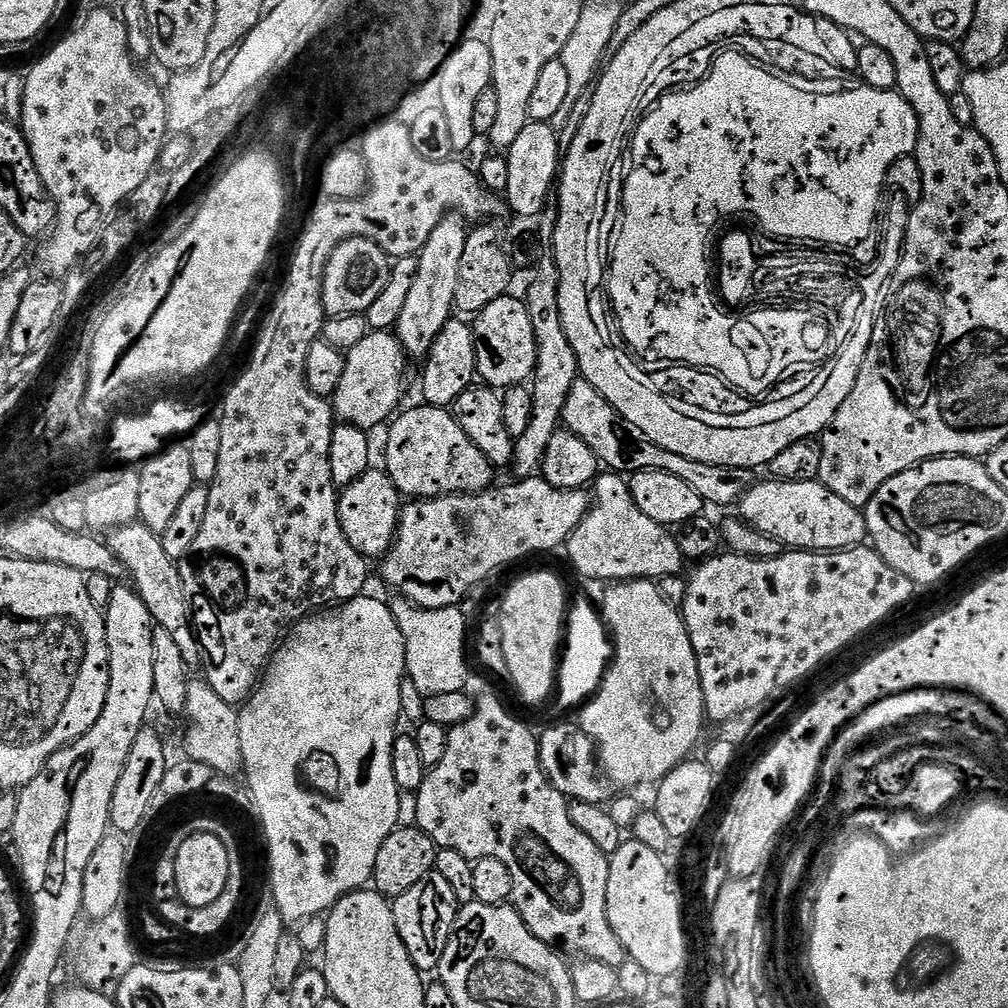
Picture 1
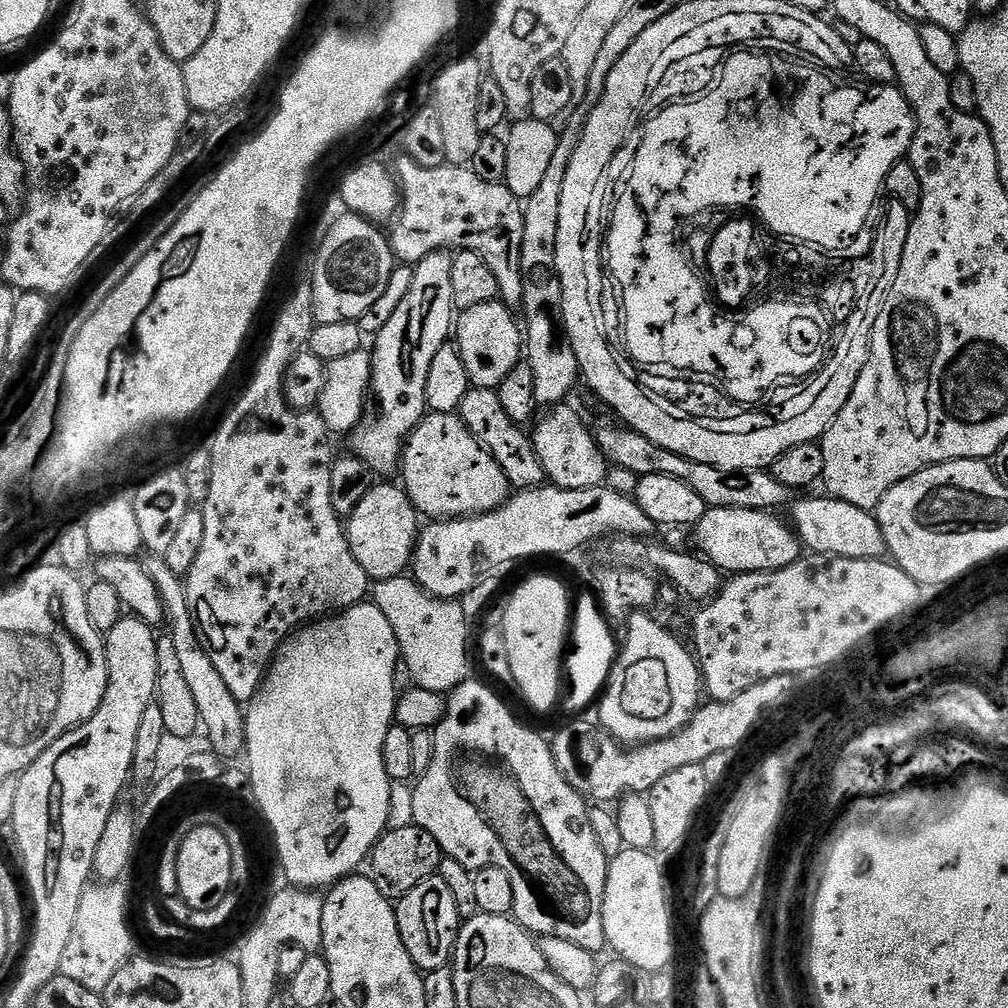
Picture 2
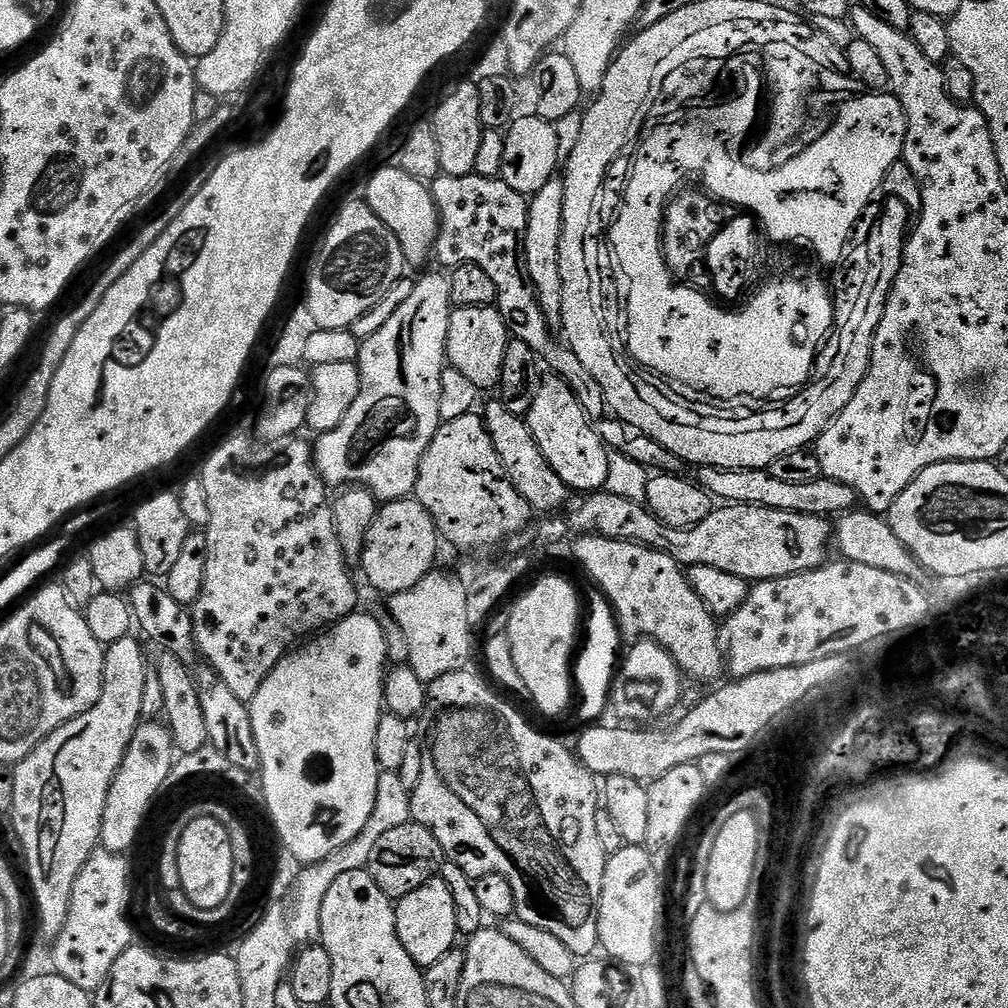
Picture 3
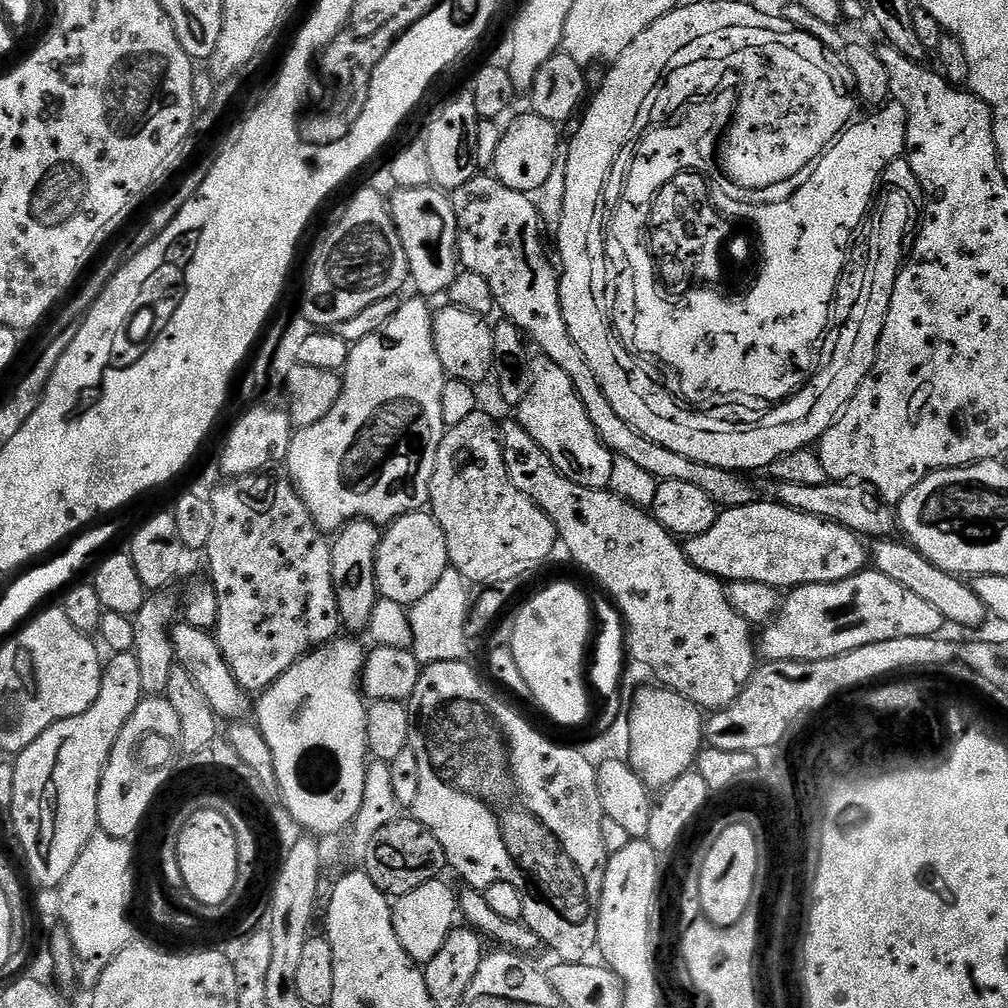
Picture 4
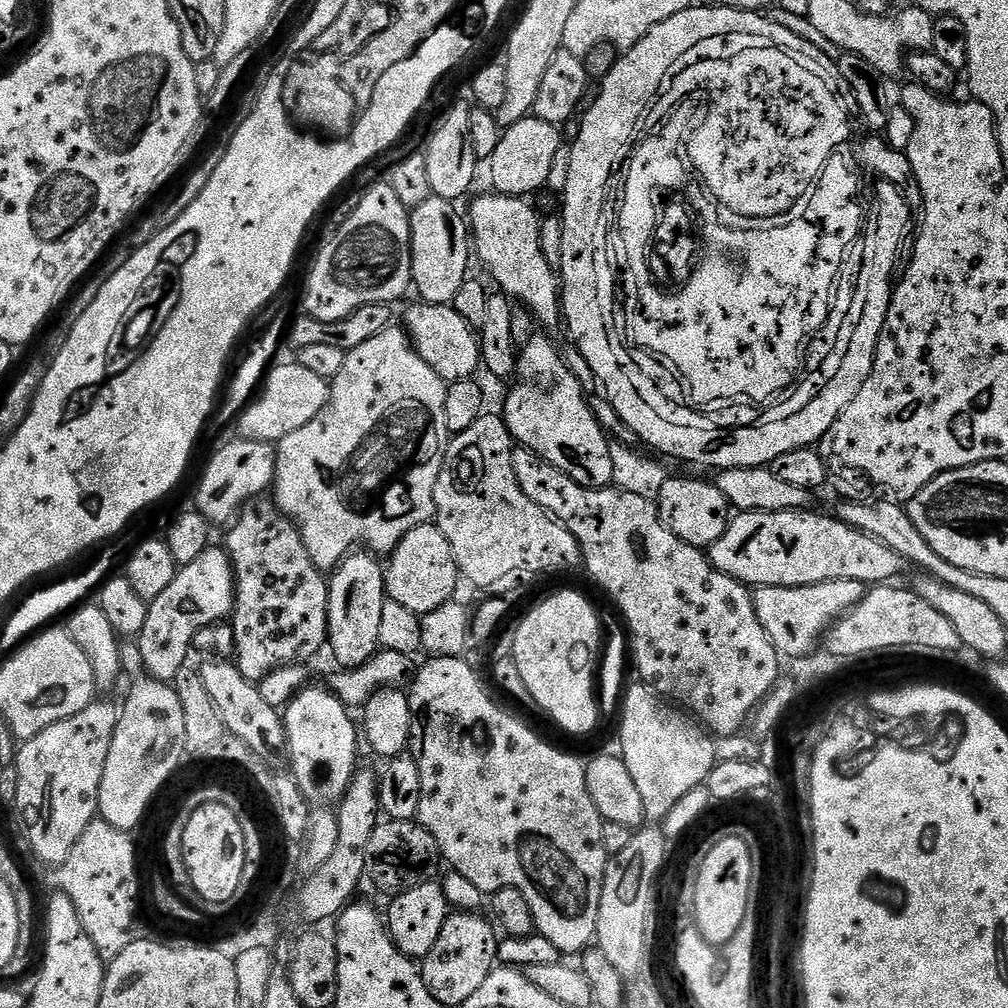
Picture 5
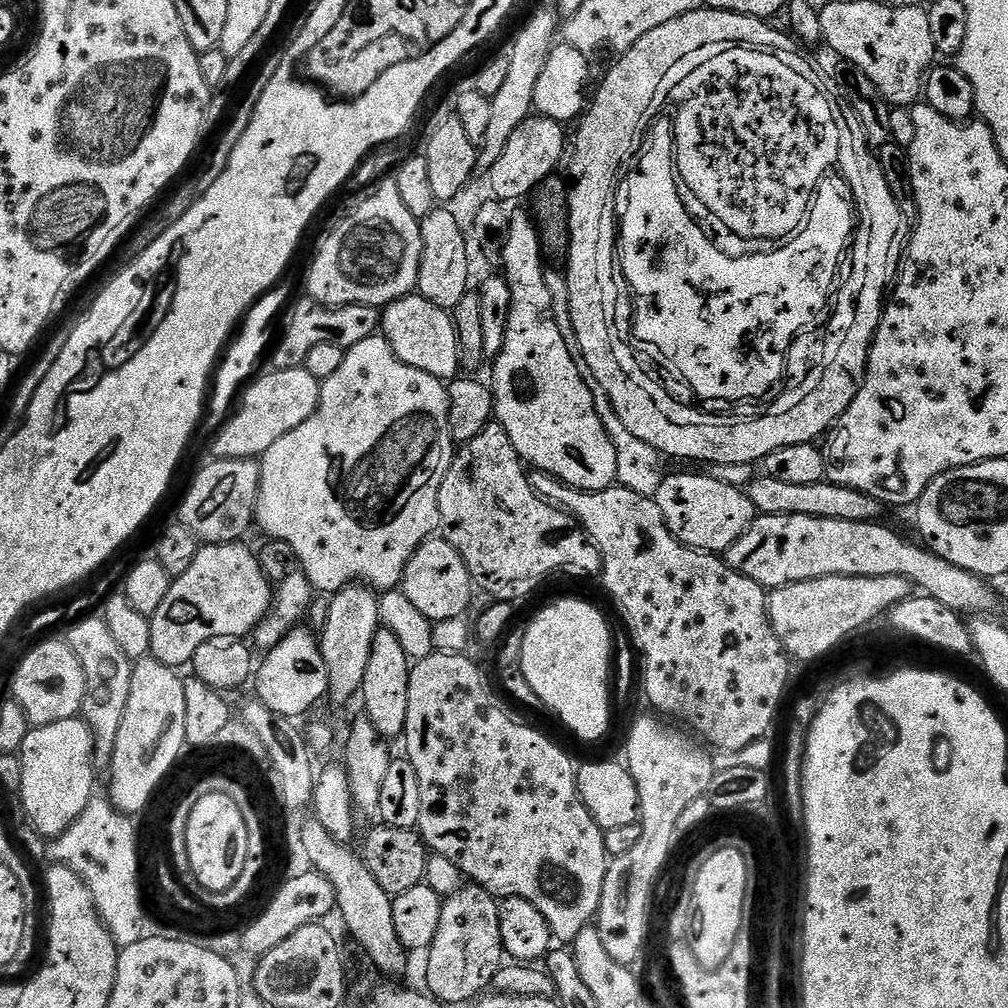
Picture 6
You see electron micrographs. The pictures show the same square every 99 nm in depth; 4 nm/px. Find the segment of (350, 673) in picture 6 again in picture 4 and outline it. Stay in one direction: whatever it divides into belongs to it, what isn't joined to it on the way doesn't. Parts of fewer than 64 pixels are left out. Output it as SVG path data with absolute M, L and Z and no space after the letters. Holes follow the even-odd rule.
M352 520L335 533L331 541L334 594L338 598L340 622L349 633L360 634L368 627L378 599L376 590L376 548L380 545L381 525L369 520Z

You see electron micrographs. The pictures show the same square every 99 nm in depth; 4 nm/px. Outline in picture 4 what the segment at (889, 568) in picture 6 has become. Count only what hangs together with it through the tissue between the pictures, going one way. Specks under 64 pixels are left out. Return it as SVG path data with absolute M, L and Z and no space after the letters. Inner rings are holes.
M779 502L771 503L723 509L710 530L683 541L689 562L724 582L749 580L777 590L804 584L836 584L869 567L869 549L856 533L829 520L785 508Z

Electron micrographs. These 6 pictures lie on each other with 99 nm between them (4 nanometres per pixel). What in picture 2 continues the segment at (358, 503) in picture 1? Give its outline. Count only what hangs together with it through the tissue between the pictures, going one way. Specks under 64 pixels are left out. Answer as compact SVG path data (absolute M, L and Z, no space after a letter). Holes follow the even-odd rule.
M376 482L347 519L348 545L369 581L398 578L409 571L421 527L421 517L403 487Z

